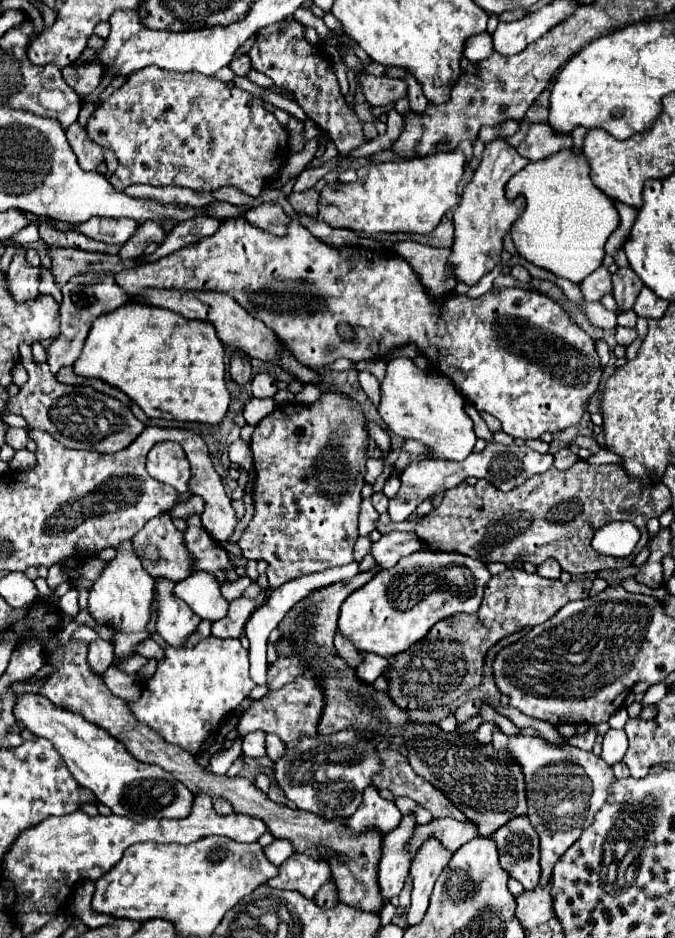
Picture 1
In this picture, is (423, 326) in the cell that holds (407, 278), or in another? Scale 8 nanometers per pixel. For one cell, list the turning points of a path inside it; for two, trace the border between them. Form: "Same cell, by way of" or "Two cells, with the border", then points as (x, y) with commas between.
Same cell, by way of (415, 310)

